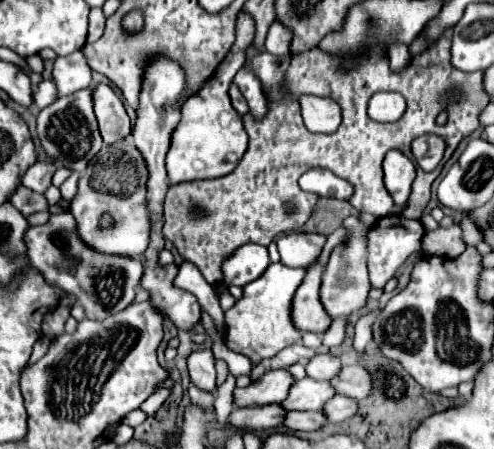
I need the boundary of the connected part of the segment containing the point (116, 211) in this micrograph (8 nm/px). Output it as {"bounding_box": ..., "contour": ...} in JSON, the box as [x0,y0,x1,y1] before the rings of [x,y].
{"bounding_box":[68,141,150,257],"contour":[[[118,141],[114,145],[106,145],[98,151],[94,161],[88,163],[86,173],[78,181],[78,193],[70,201],[68,213],[76,219],[76,231],[78,237],[94,251],[104,255],[124,255],[124,257],[142,257],[142,253],[148,249],[150,243],[150,215],[146,207],[146,181],[148,181],[148,167],[142,157],[142,153],[124,141]]]}

